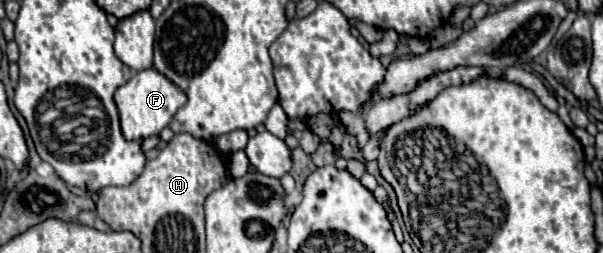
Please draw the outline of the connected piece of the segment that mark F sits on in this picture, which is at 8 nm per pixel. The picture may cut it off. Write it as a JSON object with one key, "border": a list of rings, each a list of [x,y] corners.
{"border":[[[146,68],[144,72],[136,72],[124,86],[120,86],[114,94],[114,100],[120,110],[122,134],[128,140],[134,140],[160,134],[170,124],[176,110],[186,104],[186,94],[182,92],[182,88],[172,84],[164,74],[156,72],[156,68]]]}

